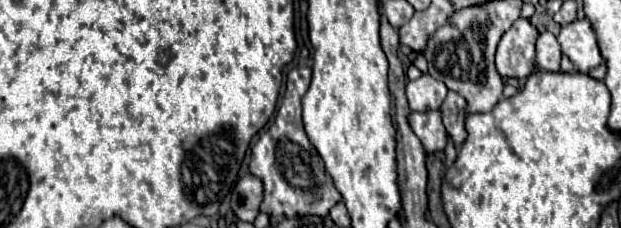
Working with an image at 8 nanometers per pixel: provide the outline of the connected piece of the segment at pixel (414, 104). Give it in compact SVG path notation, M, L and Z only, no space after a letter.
M424 73L422 77L408 81L406 95L412 111L430 111L440 109L448 89L442 81L434 79L430 73Z

